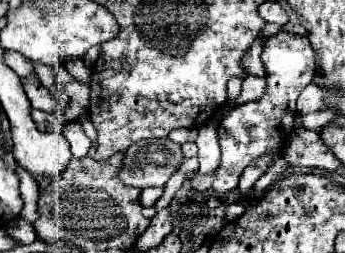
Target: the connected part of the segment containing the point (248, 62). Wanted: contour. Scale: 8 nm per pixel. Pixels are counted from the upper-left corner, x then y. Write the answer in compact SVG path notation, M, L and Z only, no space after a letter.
M259 38L255 44L251 44L251 48L247 50L247 56L243 58L243 68L253 76L264 77L266 74L263 62L261 62L261 48L263 48L265 40Z

